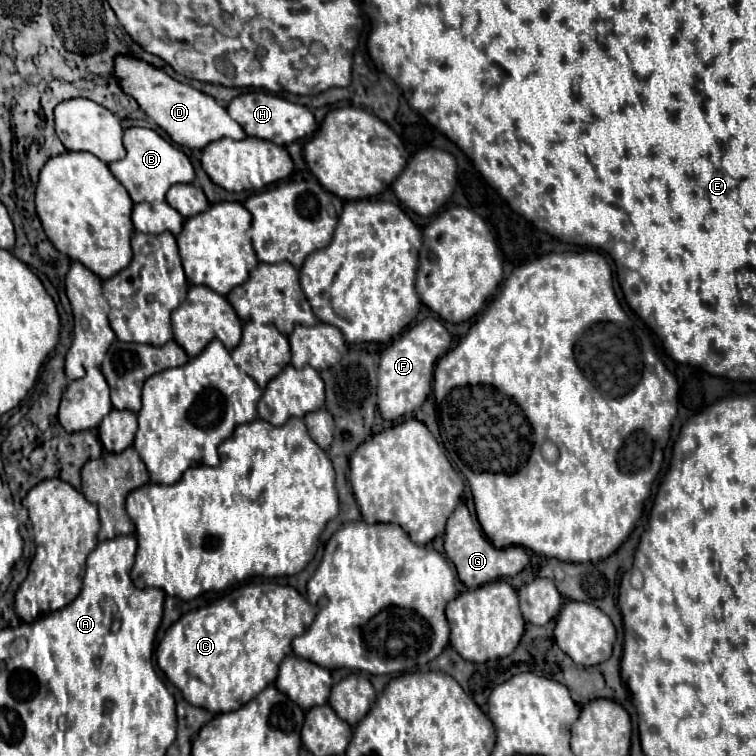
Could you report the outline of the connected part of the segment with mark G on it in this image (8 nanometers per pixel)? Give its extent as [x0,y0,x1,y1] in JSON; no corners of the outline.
[445,503,529,589]

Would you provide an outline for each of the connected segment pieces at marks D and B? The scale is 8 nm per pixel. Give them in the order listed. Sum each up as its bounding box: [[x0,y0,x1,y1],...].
[[115,57,245,149],[109,127,195,203]]

